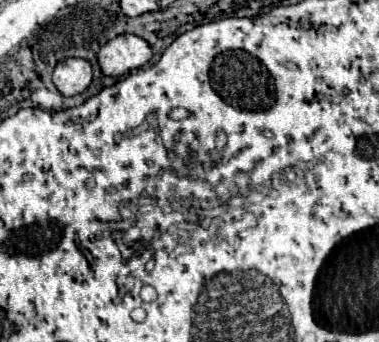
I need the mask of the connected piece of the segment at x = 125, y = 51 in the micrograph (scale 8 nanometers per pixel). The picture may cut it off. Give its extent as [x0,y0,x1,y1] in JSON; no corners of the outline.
[97,35,151,77]

